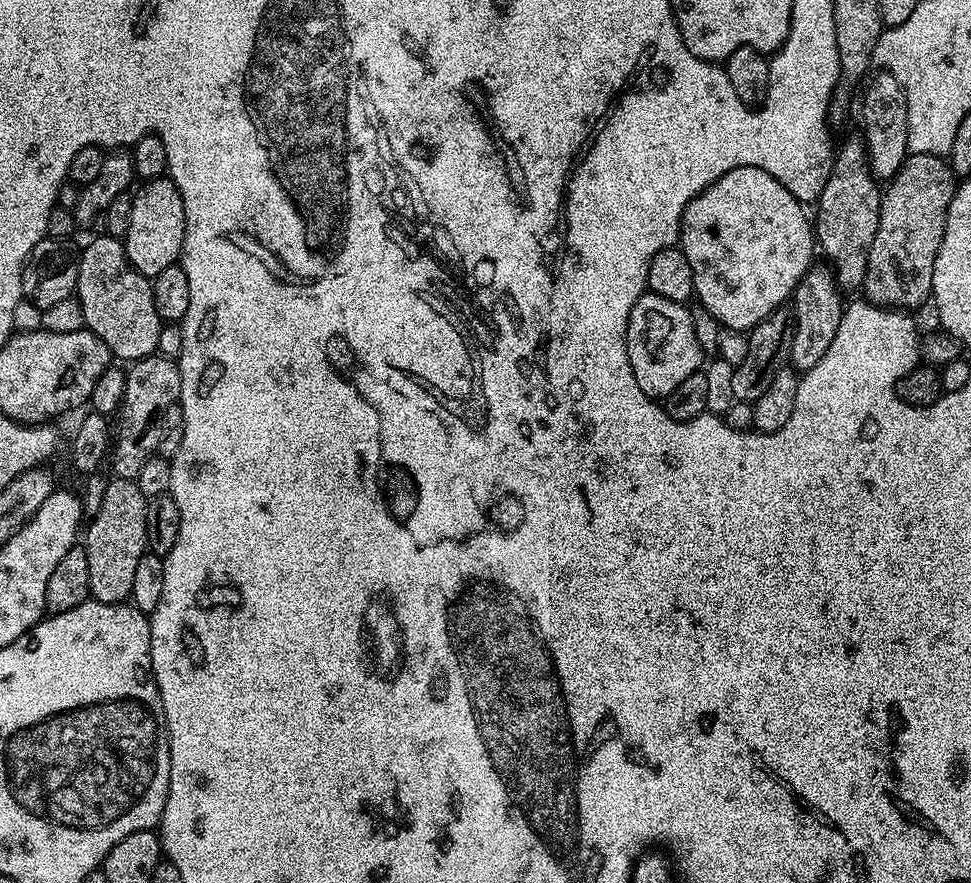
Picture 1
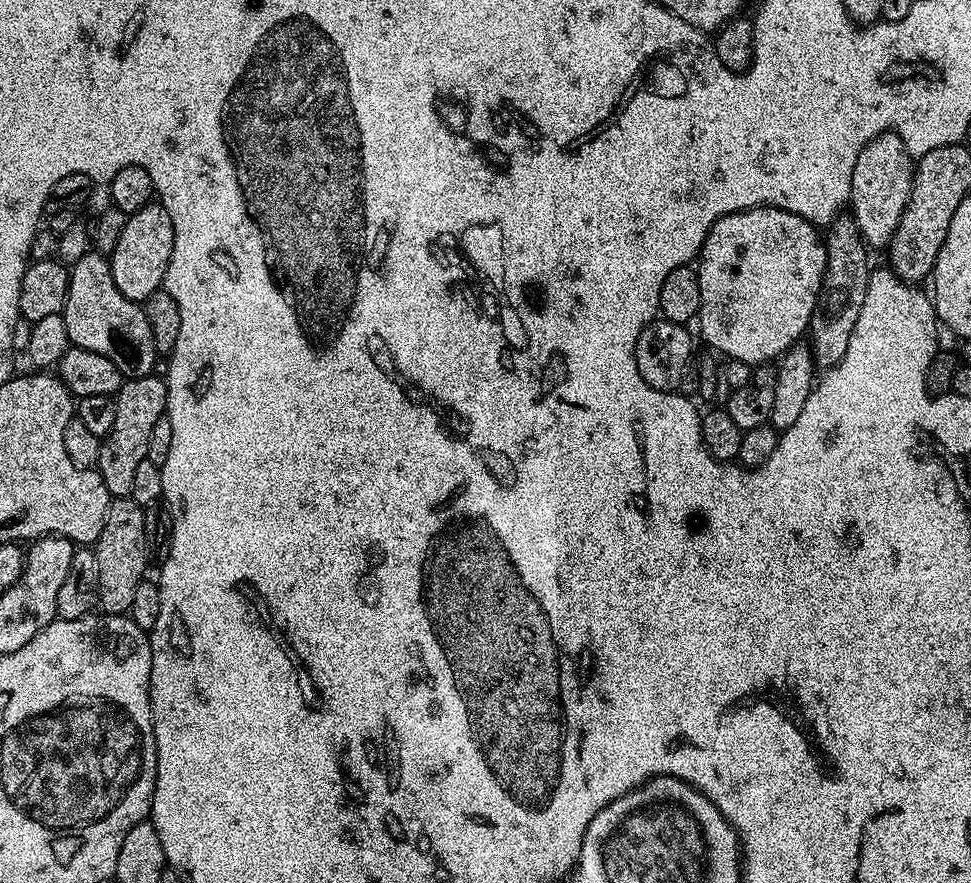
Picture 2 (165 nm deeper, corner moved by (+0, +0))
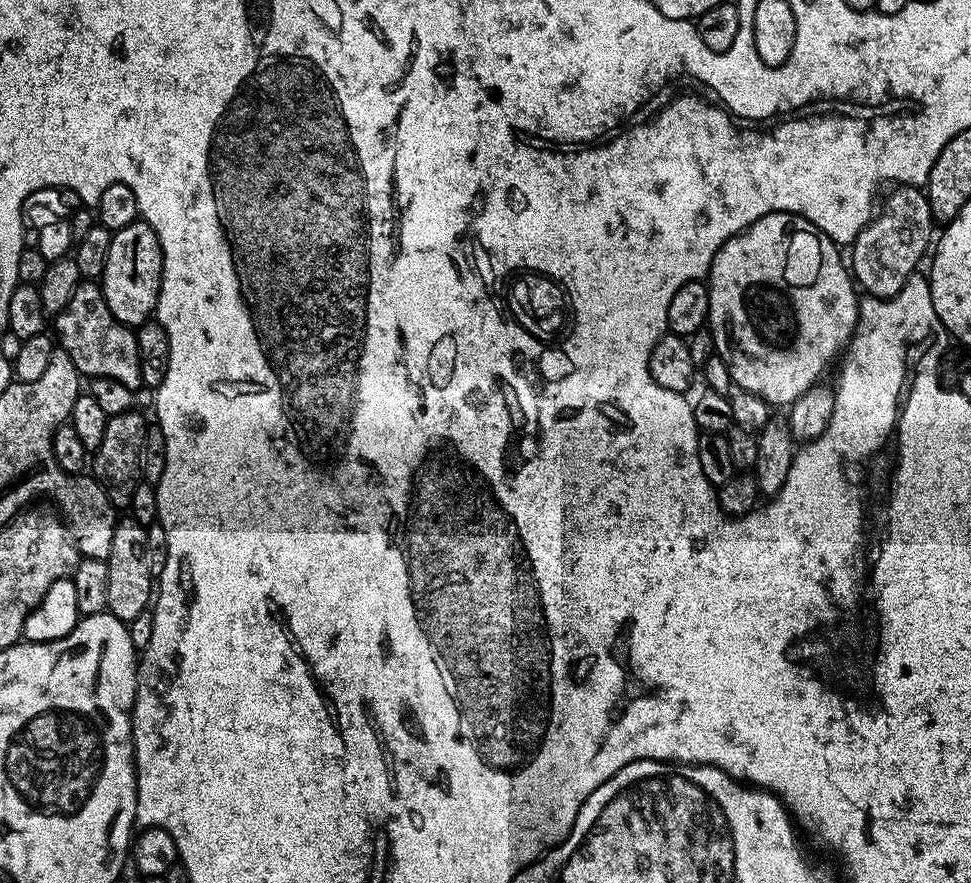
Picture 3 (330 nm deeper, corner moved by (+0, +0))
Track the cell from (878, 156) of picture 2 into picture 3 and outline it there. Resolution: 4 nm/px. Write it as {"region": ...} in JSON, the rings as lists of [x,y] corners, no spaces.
{"region":[[[896,186],[891,189],[892,192],[889,194],[888,197],[884,200],[884,209],[877,211],[875,215],[873,215],[872,221],[866,225],[865,228],[858,234],[858,238],[855,242],[850,246],[850,252],[852,252],[852,260],[850,256],[850,272],[851,275],[854,277],[855,283],[859,285],[861,289],[869,296],[877,296],[880,300],[889,300],[894,294],[898,294],[898,290],[902,290],[902,286],[906,286],[906,282],[910,277],[914,275],[917,271],[916,268],[920,264],[920,259],[925,256],[926,253],[929,251],[930,245],[933,243],[934,240],[934,232],[932,236],[932,227],[934,227],[934,221],[932,218],[932,211],[930,210],[930,202],[928,201],[927,195],[919,187],[916,186]]]}

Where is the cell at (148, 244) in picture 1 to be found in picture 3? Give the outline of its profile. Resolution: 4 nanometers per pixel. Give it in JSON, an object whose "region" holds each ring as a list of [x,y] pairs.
{"region":[[[138,218],[130,226],[112,233],[104,274],[98,283],[104,289],[106,306],[110,306],[110,314],[114,314],[118,322],[135,330],[153,319],[160,293],[163,265],[162,246],[158,242],[158,234],[154,234],[152,227],[143,220]]]}

